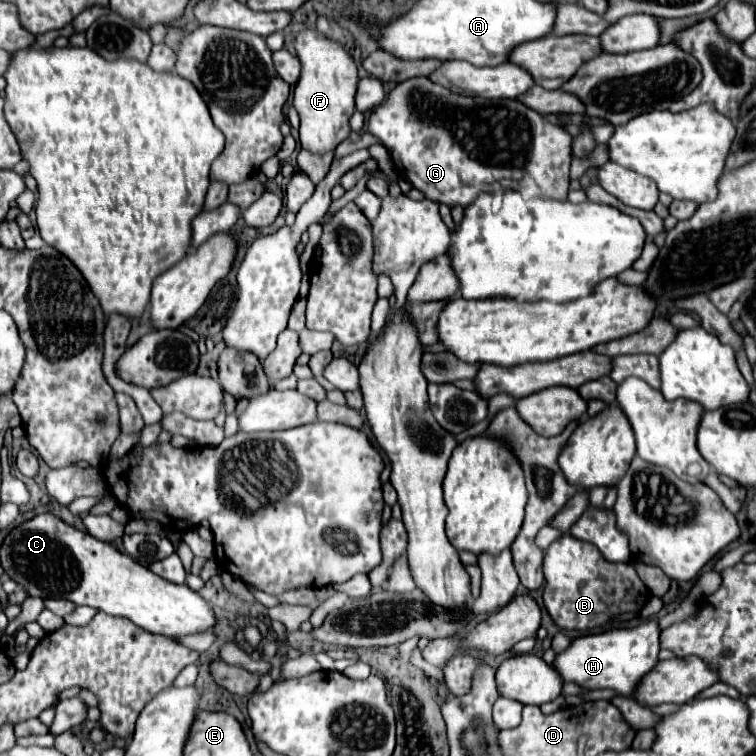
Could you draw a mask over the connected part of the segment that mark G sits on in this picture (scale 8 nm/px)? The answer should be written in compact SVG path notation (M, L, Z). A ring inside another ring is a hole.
M413 77L413 79L407 79L407 81L399 83L397 89L393 89L389 93L387 101L373 109L373 113L371 113L369 121L367 121L367 131L373 133L373 135L377 135L385 143L385 147L387 147L387 151L389 151L389 155L391 155L397 171L399 171L399 175L403 175L405 179L409 179L413 183L413 187L419 189L423 195L427 195L427 199L431 199L431 201L445 203L449 207L459 205L459 207L465 209L465 207L469 207L477 199L479 193L489 193L493 197L501 197L501 193L505 193L505 189L519 191L521 195L527 195L527 197L549 197L549 199L557 199L557 201L567 201L569 165L571 165L571 135L565 133L561 127L549 123L547 119L543 119L539 113L535 113L533 109L525 107L517 99L481 99L481 97L459 95L459 93L453 93L453 91L441 87L441 85L431 83L427 77ZM413 87L423 87L423 115L421 115L421 93L417 97Z

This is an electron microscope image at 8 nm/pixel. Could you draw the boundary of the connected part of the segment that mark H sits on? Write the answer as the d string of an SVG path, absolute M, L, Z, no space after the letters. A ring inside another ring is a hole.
M647 621L631 629L610 629L601 633L575 637L567 649L557 653L553 667L563 681L577 683L583 689L613 689L619 695L633 695L637 683L657 665L659 627Z

